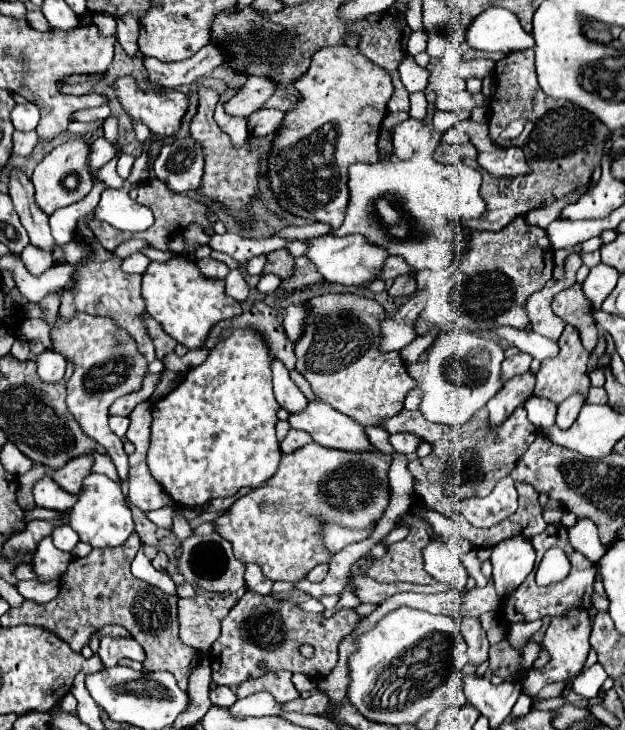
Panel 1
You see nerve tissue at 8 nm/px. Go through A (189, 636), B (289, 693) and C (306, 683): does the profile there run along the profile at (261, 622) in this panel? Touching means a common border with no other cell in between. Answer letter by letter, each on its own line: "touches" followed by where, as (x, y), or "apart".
A: touches (216, 638)
B: touches (263, 675)
C: touches (306, 675)

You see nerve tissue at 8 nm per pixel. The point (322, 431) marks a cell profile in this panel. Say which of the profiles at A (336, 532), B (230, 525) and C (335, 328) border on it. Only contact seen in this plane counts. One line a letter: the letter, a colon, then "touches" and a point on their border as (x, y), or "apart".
A: apart
B: touches (340, 449)
C: touches (340, 411)

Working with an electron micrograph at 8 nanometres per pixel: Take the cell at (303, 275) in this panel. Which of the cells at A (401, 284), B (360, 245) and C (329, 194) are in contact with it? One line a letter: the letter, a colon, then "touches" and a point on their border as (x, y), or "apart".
A: apart
B: touches (315, 266)
C: apart

